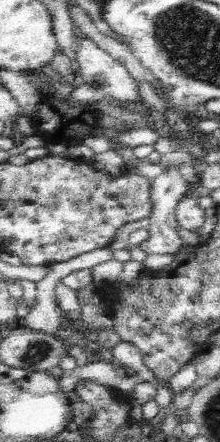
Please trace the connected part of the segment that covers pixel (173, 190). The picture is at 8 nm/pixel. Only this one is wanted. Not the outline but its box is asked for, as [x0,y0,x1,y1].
[139,163,191,254]

